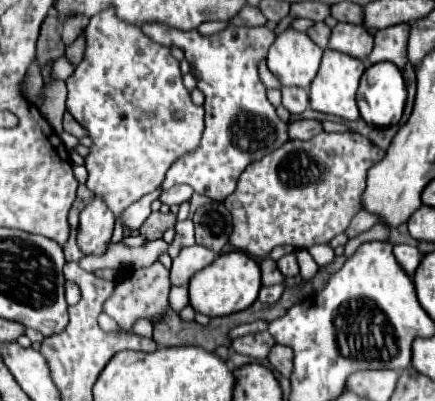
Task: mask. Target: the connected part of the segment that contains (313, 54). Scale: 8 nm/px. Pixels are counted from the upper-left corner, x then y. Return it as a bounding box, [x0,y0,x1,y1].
[267,28,323,88]

